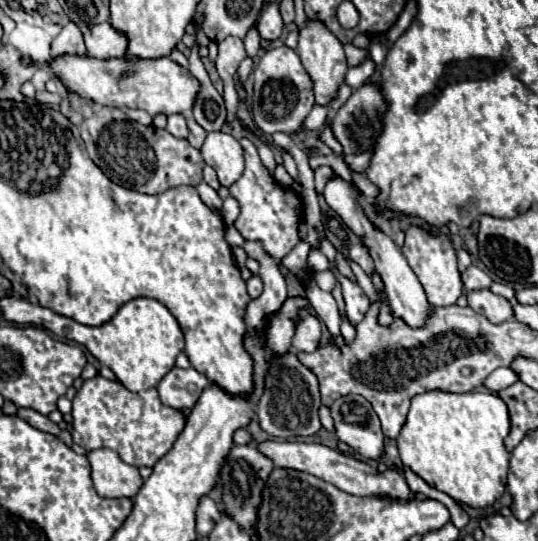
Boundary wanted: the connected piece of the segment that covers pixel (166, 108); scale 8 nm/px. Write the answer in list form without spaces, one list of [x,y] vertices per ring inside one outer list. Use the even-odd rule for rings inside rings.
[[[64,54],[42,62],[42,66],[46,66],[52,76],[58,78],[70,92],[76,92],[86,100],[114,108],[142,108],[152,116],[160,112],[166,116],[188,112],[196,100],[196,92],[200,86],[188,70],[184,70],[166,56],[156,60],[144,60],[134,56],[96,60],[92,56]]]

